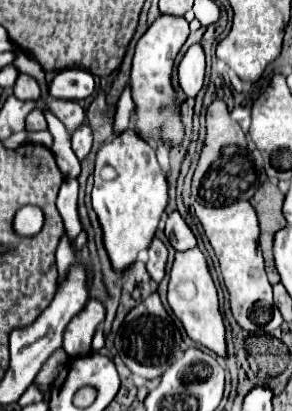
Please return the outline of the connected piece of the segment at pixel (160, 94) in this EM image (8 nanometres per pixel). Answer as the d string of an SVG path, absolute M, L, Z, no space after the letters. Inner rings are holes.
M159 16L149 30L141 36L135 48L133 70L129 78L131 96L135 102L135 132L145 140L157 140L167 148L175 148L185 138L185 124L179 110L179 100L175 96L175 88L171 84L171 72L175 64L175 56L181 50L189 36L189 22L177 16Z

